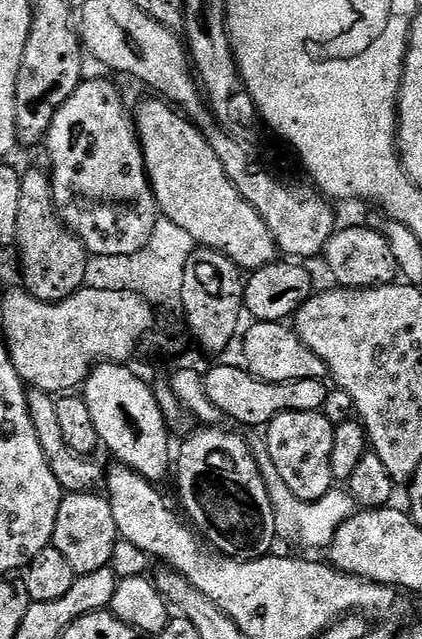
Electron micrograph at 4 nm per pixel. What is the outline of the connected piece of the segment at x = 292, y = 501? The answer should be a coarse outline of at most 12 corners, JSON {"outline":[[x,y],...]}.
{"outline":[[267,438],[248,442],[273,504],[276,537],[305,548],[330,546],[356,513],[332,488],[301,501],[274,467]]}

